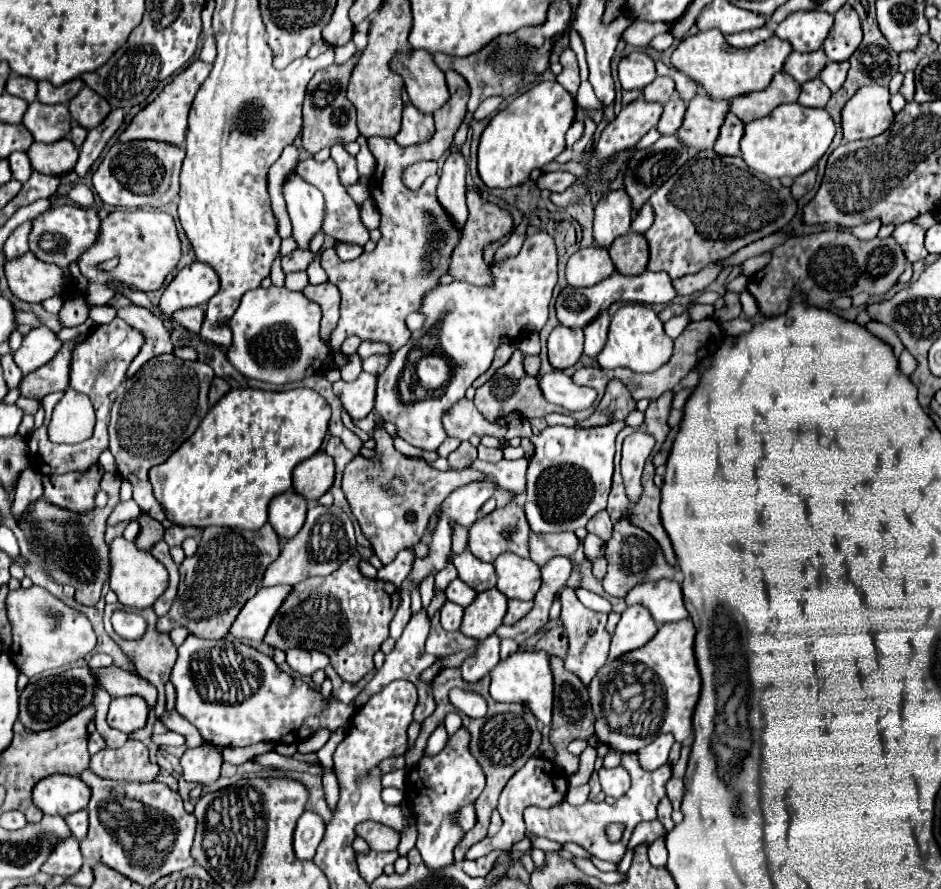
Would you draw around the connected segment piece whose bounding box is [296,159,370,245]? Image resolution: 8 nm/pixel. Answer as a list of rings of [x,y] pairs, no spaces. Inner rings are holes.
[[[306,159],[302,163],[296,165],[296,169],[300,171],[300,175],[304,175],[304,179],[308,179],[308,183],[312,183],[314,187],[318,187],[324,197],[326,197],[326,207],[324,207],[324,223],[322,223],[322,231],[332,235],[338,241],[346,241],[346,243],[356,243],[356,245],[366,245],[370,239],[370,233],[366,229],[366,225],[360,219],[360,209],[354,203],[354,199],[346,193],[346,187],[340,183],[338,179],[338,169],[336,163],[332,159],[318,163],[314,159]]]

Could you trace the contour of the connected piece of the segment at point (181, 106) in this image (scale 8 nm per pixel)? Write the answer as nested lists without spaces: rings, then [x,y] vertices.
[[[194,61],[188,69],[184,69],[182,73],[178,73],[162,91],[160,95],[148,103],[144,109],[140,109],[132,121],[128,123],[128,127],[120,133],[118,141],[120,143],[128,143],[128,141],[136,141],[136,139],[154,139],[154,141],[162,141],[168,145],[176,145],[176,147],[184,147],[184,139],[186,139],[186,127],[188,127],[188,111],[190,105],[194,101],[196,91],[200,89],[200,85],[204,83],[204,79],[208,77],[212,65],[204,63],[204,61]]]

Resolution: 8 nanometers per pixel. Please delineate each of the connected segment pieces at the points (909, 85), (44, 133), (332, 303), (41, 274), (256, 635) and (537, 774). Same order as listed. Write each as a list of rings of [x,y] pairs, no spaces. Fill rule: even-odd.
[[[908,71],[906,75],[904,75],[904,85],[902,85],[902,89],[900,89],[900,93],[904,95],[904,99],[906,101],[912,101],[914,99],[914,73],[912,71]]]
[[[40,101],[28,107],[22,123],[38,143],[56,143],[68,137],[72,129],[72,117],[66,105],[44,105]]]
[[[322,283],[322,285],[306,285],[306,289],[302,291],[308,299],[316,301],[322,305],[322,341],[328,343],[330,341],[330,333],[336,329],[338,323],[338,305],[340,305],[340,293],[336,289],[336,285],[332,283]]]
[[[30,251],[24,259],[6,263],[6,277],[10,291],[26,303],[42,303],[48,297],[60,295],[66,283],[66,275],[60,267],[36,259]]]
[[[274,585],[260,587],[260,591],[242,607],[236,623],[232,625],[230,635],[236,639],[252,639],[262,641],[274,615],[292,593],[290,585]]]
[[[532,757],[522,769],[518,769],[510,781],[506,783],[506,787],[502,789],[500,793],[500,801],[498,801],[497,810],[502,815],[502,829],[494,835],[494,837],[488,837],[480,843],[476,843],[466,859],[478,859],[482,855],[488,855],[490,851],[494,849],[510,849],[516,841],[525,838],[526,826],[523,819],[523,811],[530,805],[536,805],[536,807],[554,807],[556,803],[562,803],[566,791],[568,791],[568,781],[564,781],[564,773],[558,765],[554,765],[552,761],[544,759],[544,757]]]

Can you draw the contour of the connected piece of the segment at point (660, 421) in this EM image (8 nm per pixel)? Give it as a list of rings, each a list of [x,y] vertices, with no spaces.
[[[672,391],[664,393],[660,399],[652,401],[648,411],[646,411],[646,419],[644,423],[638,427],[638,431],[648,433],[654,437],[656,447],[660,447],[670,431],[668,427],[668,415],[670,415],[670,403],[672,403]]]

